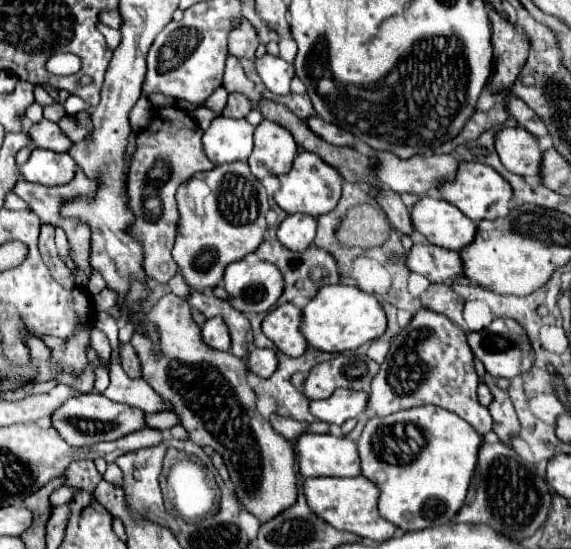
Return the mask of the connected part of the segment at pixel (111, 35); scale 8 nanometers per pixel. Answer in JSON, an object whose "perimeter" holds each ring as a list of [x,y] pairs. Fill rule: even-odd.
{"perimeter":[[[100,23],[98,29],[100,29],[100,33],[106,37],[110,49],[116,49],[116,47],[120,45],[120,31],[116,31],[116,29],[112,29],[112,27],[106,27],[104,23]]]}

